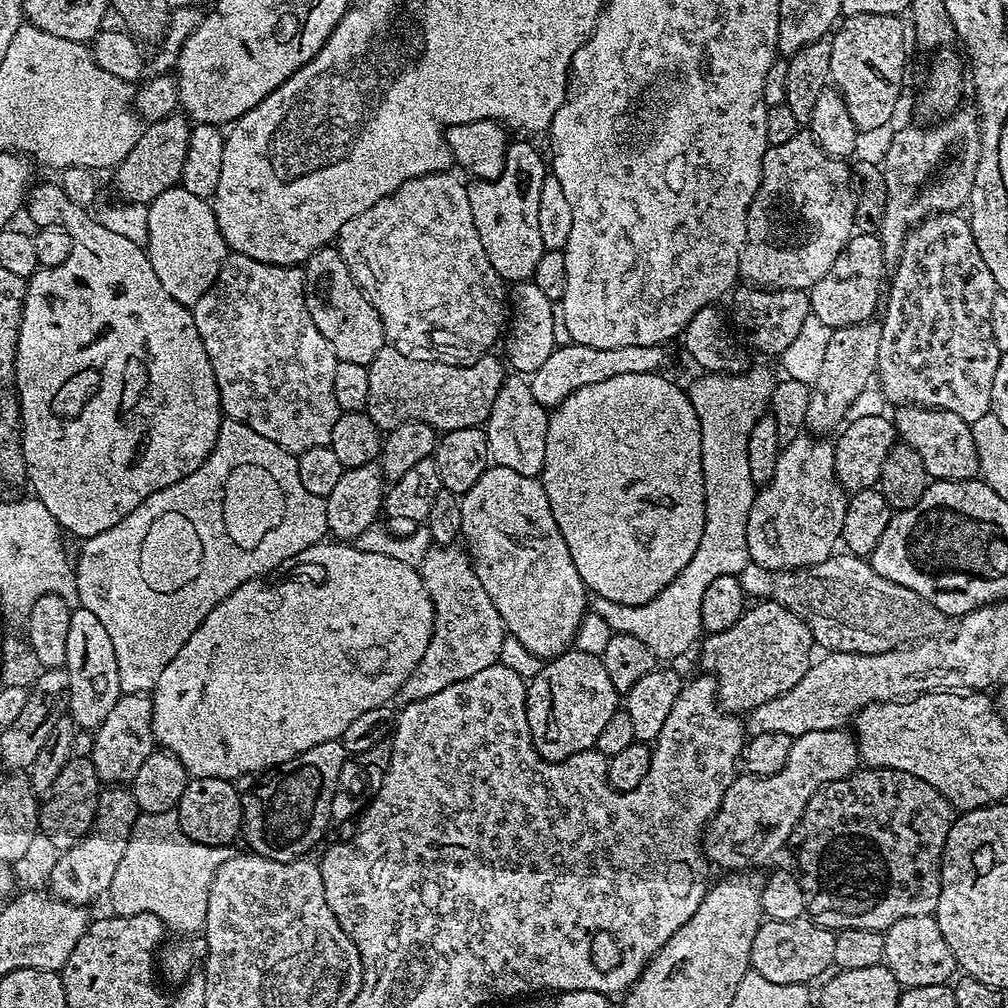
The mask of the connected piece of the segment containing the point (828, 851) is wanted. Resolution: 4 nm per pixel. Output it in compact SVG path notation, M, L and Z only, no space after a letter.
M864 766L851 776L822 786L806 802L790 841L791 847L796 847L794 868L800 878L807 915L823 928L853 928L881 934L901 918L933 915L940 893L940 858L953 819L952 805L934 786L902 770Z

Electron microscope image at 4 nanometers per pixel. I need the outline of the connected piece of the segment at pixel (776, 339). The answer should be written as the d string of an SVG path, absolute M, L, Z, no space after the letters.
M744 287L748 288L735 289L730 296L732 302L730 310L728 309L728 318L733 331L746 346L748 344L762 354L780 356L798 335L800 327L811 311L807 293L803 289L794 288Z

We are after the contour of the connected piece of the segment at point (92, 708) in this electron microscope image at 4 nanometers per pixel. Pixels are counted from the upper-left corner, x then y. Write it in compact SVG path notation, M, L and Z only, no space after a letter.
M79 606L73 607L70 614L64 667L70 678L67 715L71 716L77 729L99 728L122 695L118 682L118 658L114 655L114 642L110 642L106 626L102 626L102 621L90 610Z

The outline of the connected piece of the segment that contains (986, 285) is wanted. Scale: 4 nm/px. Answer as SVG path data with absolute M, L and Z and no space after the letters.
M937 212L928 216L922 223L909 230L906 242L902 246L902 254L899 260L895 261L894 268L896 268L896 273L893 276L891 273L890 283L886 288L886 303L882 308L884 320L879 321L882 342L878 345L878 366L875 375L878 388L884 393L885 401L892 403L893 400L893 405L937 408L943 412L958 414L958 418L962 418L967 424L972 425L978 418L986 415L992 407L994 370L998 370L998 362L1002 353L998 342L994 342L994 326L990 322L990 310L994 310L994 298L998 294L998 289L994 282L994 274L990 274L990 266L986 266L982 254L978 251L978 242L974 242L971 223L965 217L963 220L956 212Z

